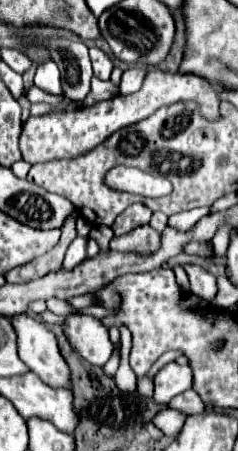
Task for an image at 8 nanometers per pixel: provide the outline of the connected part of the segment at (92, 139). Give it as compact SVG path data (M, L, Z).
M154 68L148 74L144 86L134 94L114 96L110 100L102 100L102 102L72 110L72 112L60 112L60 114L50 114L50 116L40 116L40 118L30 116L24 122L22 134L20 134L22 158L30 164L36 164L36 162L50 162L56 158L62 160L62 158L82 156L88 150L102 144L116 130L126 128L134 122L140 122L146 116L150 116L154 108L168 106L168 104L174 104L180 100L196 100L196 102L200 102L200 108L208 118L218 116L218 102L220 100L218 100L216 88L210 86L204 78L196 78L196 74L164 72L160 68Z

